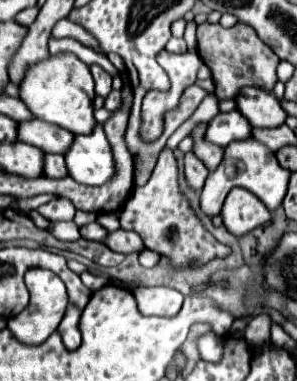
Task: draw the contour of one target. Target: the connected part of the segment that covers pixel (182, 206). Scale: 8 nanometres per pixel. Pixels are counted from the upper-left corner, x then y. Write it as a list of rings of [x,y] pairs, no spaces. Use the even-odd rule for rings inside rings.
[[[163,148],[149,182],[133,190],[131,198],[127,200],[119,216],[119,222],[121,222],[121,228],[137,232],[147,248],[155,250],[159,256],[167,256],[175,270],[203,266],[213,258],[221,258],[229,254],[229,248],[219,244],[211,236],[211,232],[203,228],[187,196],[181,192],[177,182],[177,160],[173,156],[173,150],[169,148]]]

